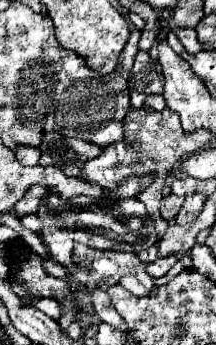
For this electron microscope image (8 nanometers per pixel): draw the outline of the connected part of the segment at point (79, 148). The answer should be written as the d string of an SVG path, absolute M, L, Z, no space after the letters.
M59 132L45 134L39 150L41 166L59 166L59 170L63 170L67 176L77 176L83 168L83 162L99 156L101 152L101 148L91 142L69 138Z

